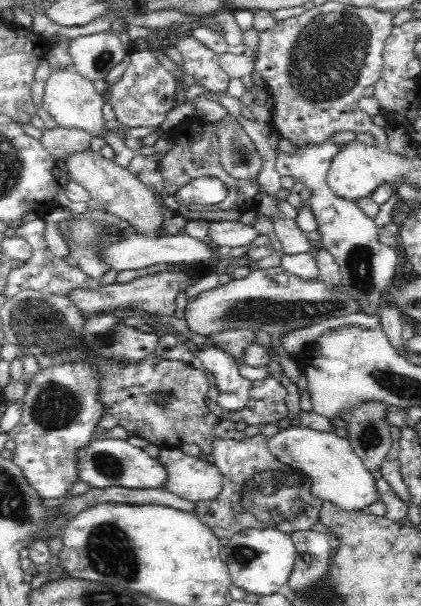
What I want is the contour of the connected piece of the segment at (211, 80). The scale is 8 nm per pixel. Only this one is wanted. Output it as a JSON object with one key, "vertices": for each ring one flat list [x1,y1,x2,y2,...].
{"vertices":[[191,35,184,36,174,43,181,53,183,70,194,80,212,92,225,92,231,78,221,69,218,53,202,45]]}

